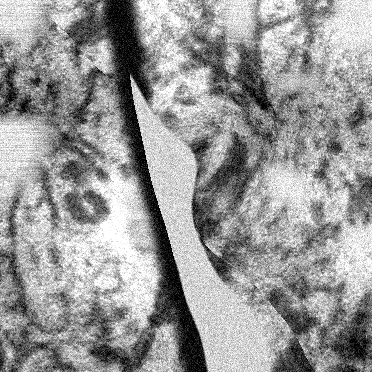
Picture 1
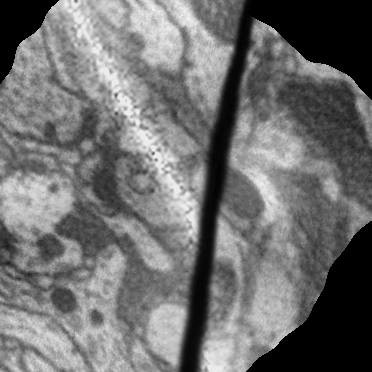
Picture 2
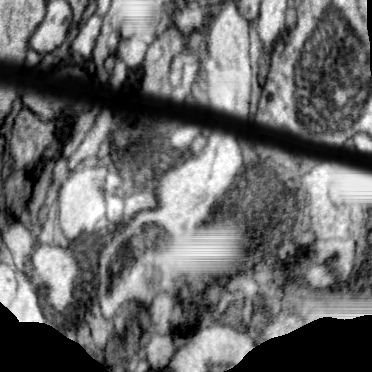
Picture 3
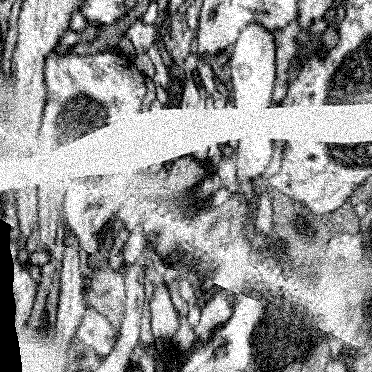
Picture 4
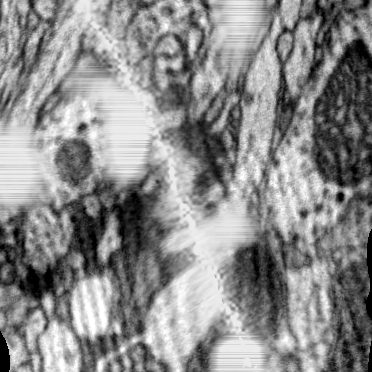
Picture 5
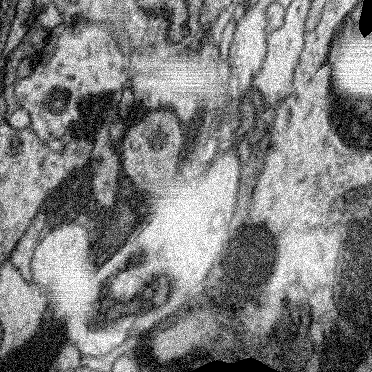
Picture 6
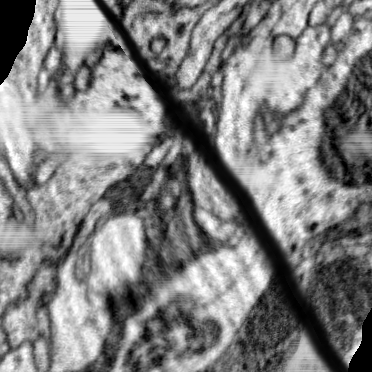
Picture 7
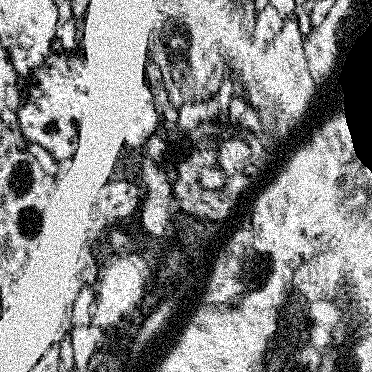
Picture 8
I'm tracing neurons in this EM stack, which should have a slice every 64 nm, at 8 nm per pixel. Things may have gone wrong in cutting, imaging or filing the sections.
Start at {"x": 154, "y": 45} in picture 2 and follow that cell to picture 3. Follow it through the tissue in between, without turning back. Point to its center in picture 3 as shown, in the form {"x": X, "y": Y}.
{"x": 271, "y": 24}

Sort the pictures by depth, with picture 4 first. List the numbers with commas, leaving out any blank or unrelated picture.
4, 3, 5, 7, 6, 2, 8, 1

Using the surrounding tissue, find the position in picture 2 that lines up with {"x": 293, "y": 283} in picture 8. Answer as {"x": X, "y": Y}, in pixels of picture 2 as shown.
{"x": 266, "y": 169}

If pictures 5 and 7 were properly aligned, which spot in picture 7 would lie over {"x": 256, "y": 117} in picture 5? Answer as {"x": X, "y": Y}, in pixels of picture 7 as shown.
{"x": 237, "y": 104}

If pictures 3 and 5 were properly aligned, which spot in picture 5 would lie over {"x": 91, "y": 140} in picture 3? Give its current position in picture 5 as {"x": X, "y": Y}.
{"x": 100, "y": 249}

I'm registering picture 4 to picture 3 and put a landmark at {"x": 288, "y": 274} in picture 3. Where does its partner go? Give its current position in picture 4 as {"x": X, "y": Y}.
{"x": 336, "y": 368}

